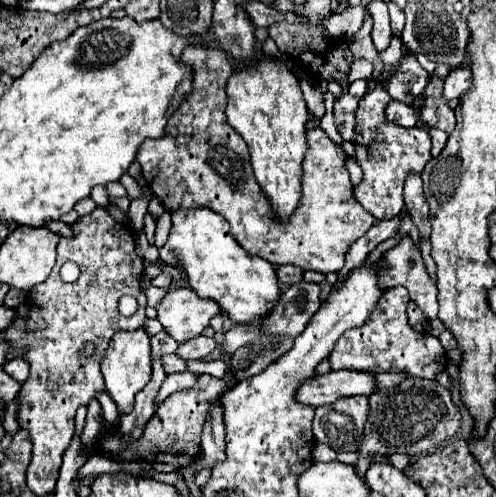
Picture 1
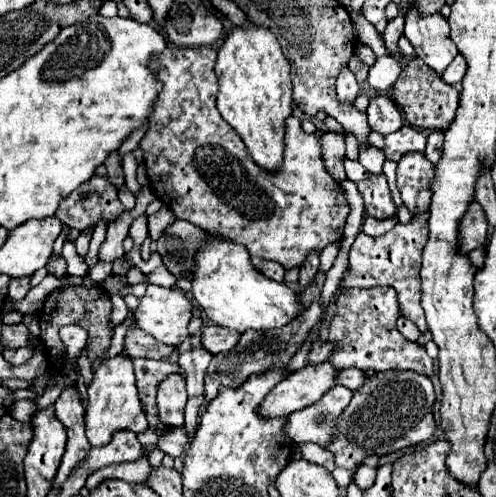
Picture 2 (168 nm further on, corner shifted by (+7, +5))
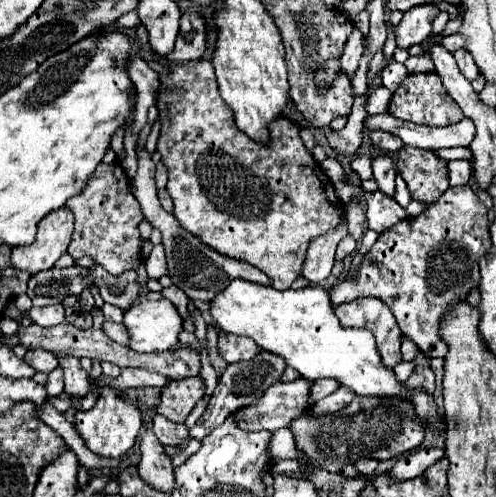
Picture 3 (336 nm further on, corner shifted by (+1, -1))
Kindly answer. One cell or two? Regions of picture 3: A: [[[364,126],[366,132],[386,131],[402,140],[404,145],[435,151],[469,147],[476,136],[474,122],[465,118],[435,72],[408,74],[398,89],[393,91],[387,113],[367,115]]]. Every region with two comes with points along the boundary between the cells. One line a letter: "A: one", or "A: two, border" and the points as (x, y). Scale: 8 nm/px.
A: two, border (387, 113), (389, 112), (398, 118), (427, 126), (446, 126), (465, 118)

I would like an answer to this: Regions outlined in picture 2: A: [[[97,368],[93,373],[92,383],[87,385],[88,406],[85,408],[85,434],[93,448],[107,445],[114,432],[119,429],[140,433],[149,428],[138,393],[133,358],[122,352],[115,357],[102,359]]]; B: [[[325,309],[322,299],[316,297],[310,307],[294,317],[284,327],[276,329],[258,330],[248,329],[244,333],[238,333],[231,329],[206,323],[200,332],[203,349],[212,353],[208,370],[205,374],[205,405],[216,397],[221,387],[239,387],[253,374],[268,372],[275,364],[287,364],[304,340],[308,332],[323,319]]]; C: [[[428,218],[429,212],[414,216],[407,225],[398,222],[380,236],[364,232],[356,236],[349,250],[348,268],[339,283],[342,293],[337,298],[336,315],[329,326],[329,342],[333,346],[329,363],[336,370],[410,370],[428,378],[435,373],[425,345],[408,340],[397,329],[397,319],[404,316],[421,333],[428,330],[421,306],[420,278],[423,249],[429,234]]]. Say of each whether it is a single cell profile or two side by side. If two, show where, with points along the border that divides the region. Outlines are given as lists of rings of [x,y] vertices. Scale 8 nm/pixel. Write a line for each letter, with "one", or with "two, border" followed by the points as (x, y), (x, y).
A: one
B: two, border (241, 334), (231, 348), (212, 355)
C: two, border (342, 290), (350, 287), (391, 286), (397, 293), (401, 315)

